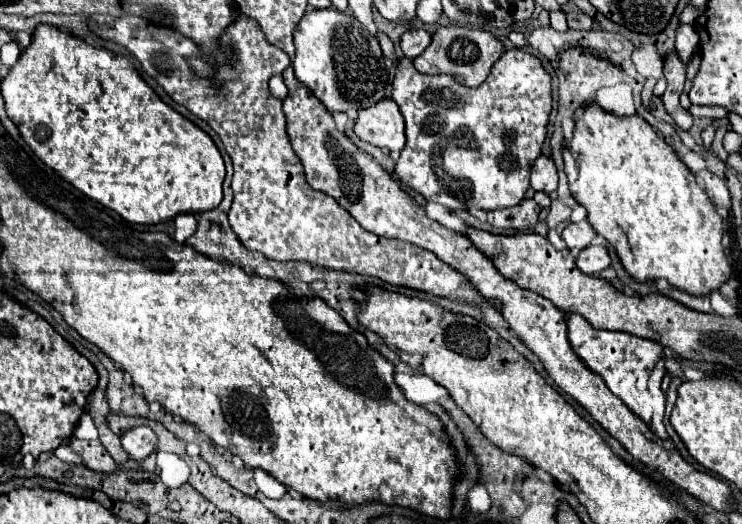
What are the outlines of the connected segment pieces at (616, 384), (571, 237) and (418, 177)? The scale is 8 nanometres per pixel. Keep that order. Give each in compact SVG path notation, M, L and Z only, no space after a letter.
M565 312L567 322L567 338L573 352L579 360L595 374L603 378L607 388L621 398L649 428L661 436L669 438L663 424L665 410L665 394L661 390L661 378L665 374L665 354L661 344L653 340L645 340L627 332L611 332L611 330L595 330L585 318L575 312Z
M583 220L579 224L571 222L571 224L565 226L561 238L565 240L567 248L579 248L579 250L583 250L583 248L587 248L591 244L591 240L595 238L595 232L593 232L593 228L591 228L591 224L587 220Z
M523 48L505 50L493 66L487 80L477 88L467 88L447 74L421 74L415 70L411 58L401 58L391 96L403 118L407 144L401 150L395 172L427 202L437 202L453 212L467 210L469 206L483 210L497 210L521 204L529 188L529 172L533 160L541 154L547 136L551 114L551 76L537 56Z

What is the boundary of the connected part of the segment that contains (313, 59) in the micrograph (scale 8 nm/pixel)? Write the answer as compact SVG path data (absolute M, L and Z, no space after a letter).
M335 8L309 10L301 20L299 30L295 30L295 48L293 68L297 80L305 84L329 112L369 108L385 96L389 76L385 64L381 64L383 52L379 40L363 30L355 16Z

